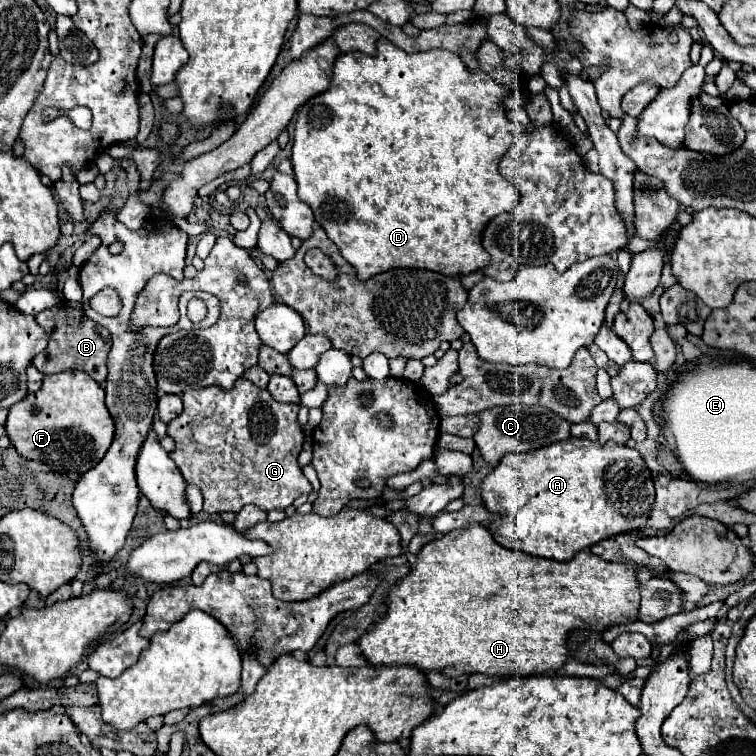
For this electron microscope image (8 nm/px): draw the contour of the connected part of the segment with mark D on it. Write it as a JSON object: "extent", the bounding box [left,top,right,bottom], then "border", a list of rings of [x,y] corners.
{"extent":[291,38,520,280],"border":[[[380,38],[376,48],[378,48],[376,56],[366,56],[360,52],[340,54],[334,62],[330,88],[322,94],[312,96],[304,106],[300,106],[296,126],[294,126],[291,154],[294,176],[298,184],[298,196],[300,200],[306,200],[306,204],[316,212],[316,220],[320,220],[320,226],[338,246],[340,254],[356,268],[358,280],[368,280],[370,276],[386,272],[390,268],[426,268],[426,270],[434,270],[442,274],[456,274],[456,276],[482,270],[482,266],[490,262],[488,254],[482,250],[482,244],[480,244],[482,230],[494,216],[502,212],[510,212],[518,204],[516,186],[508,184],[506,178],[502,178],[498,172],[498,164],[504,152],[518,138],[518,132],[520,132],[518,124],[514,124],[508,118],[506,106],[504,106],[504,100],[512,92],[508,86],[496,82],[484,70],[480,68],[470,70],[462,62],[462,58],[458,58],[458,54],[454,52],[434,48],[426,52],[408,54],[386,38]]]}

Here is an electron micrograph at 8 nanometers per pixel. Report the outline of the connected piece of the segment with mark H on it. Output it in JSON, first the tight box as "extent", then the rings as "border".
{"extent":[358,524,640,678],"border":[[[482,524],[460,528],[456,538],[440,536],[424,544],[410,572],[390,588],[386,616],[358,640],[364,658],[378,666],[416,666],[422,672],[436,670],[448,678],[460,674],[498,674],[498,676],[534,676],[558,670],[566,658],[566,638],[572,630],[592,630],[590,638],[576,650],[576,658],[592,664],[612,664],[618,674],[630,674],[636,668],[632,658],[620,660],[610,644],[602,642],[602,630],[612,624],[636,620],[640,592],[636,570],[630,564],[606,562],[600,556],[584,550],[568,562],[542,560],[510,548],[502,548],[492,540]]]}

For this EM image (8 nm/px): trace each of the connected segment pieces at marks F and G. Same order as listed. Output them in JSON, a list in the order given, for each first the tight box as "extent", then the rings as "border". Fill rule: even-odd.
[{"extent":[6,370,114,476],"border":[[[70,370],[44,376],[36,394],[16,402],[8,412],[6,434],[20,456],[44,462],[58,474],[78,476],[78,460],[84,460],[82,474],[102,460],[114,438],[114,422],[104,406],[100,384],[80,370]]]},{"extent":[168,378,312,512],"border":[[[238,378],[234,388],[206,386],[198,390],[186,390],[182,394],[184,412],[168,424],[168,434],[176,440],[176,448],[170,454],[182,472],[184,480],[196,484],[204,496],[204,512],[238,512],[246,504],[268,512],[274,508],[284,510],[298,496],[310,494],[312,486],[298,466],[298,454],[302,452],[302,430],[296,422],[298,404],[284,404],[270,396],[268,390],[258,388],[246,378]]]}]

